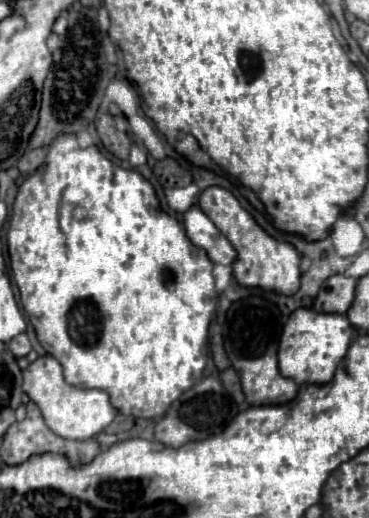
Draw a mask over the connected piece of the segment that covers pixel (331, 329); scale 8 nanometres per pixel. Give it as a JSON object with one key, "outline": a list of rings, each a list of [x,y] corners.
{"outline":[[[298,308],[290,314],[278,348],[278,368],[284,378],[292,378],[296,384],[328,384],[336,372],[336,366],[348,352],[352,342],[352,326],[342,314],[318,314],[312,308]]]}

